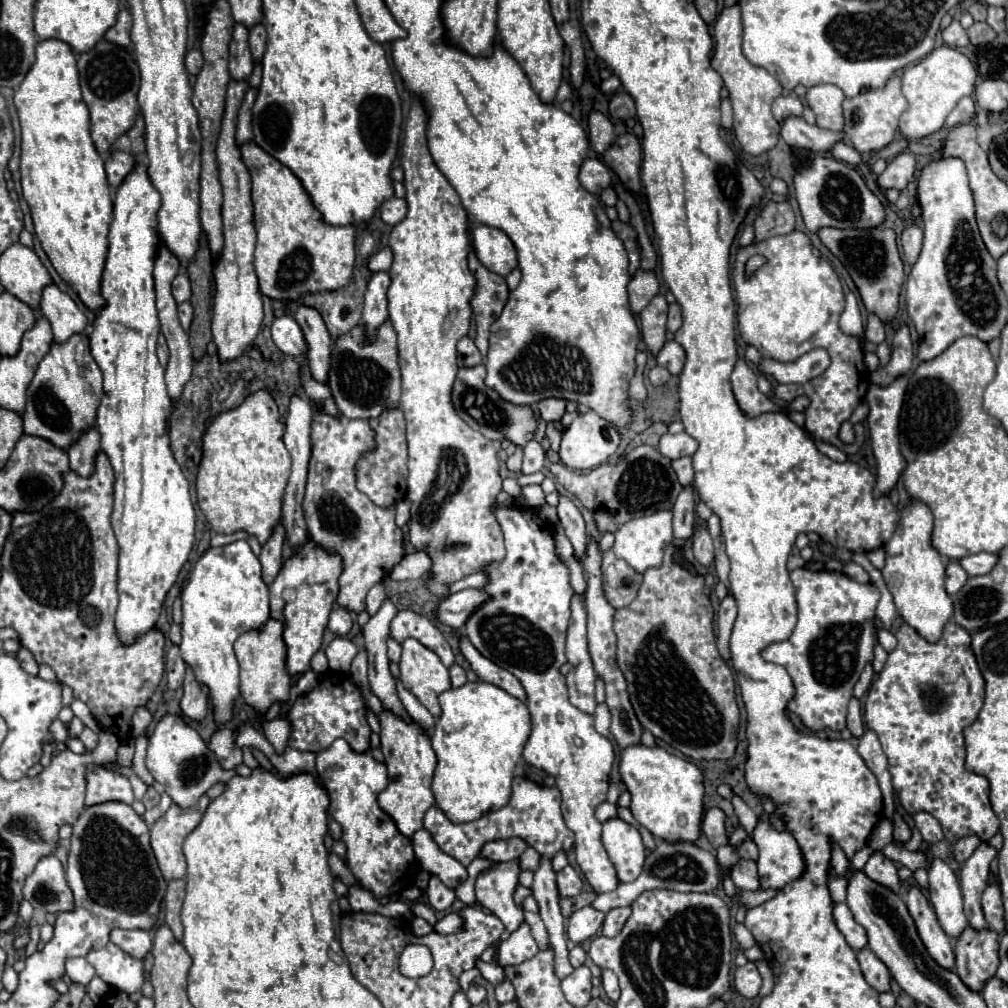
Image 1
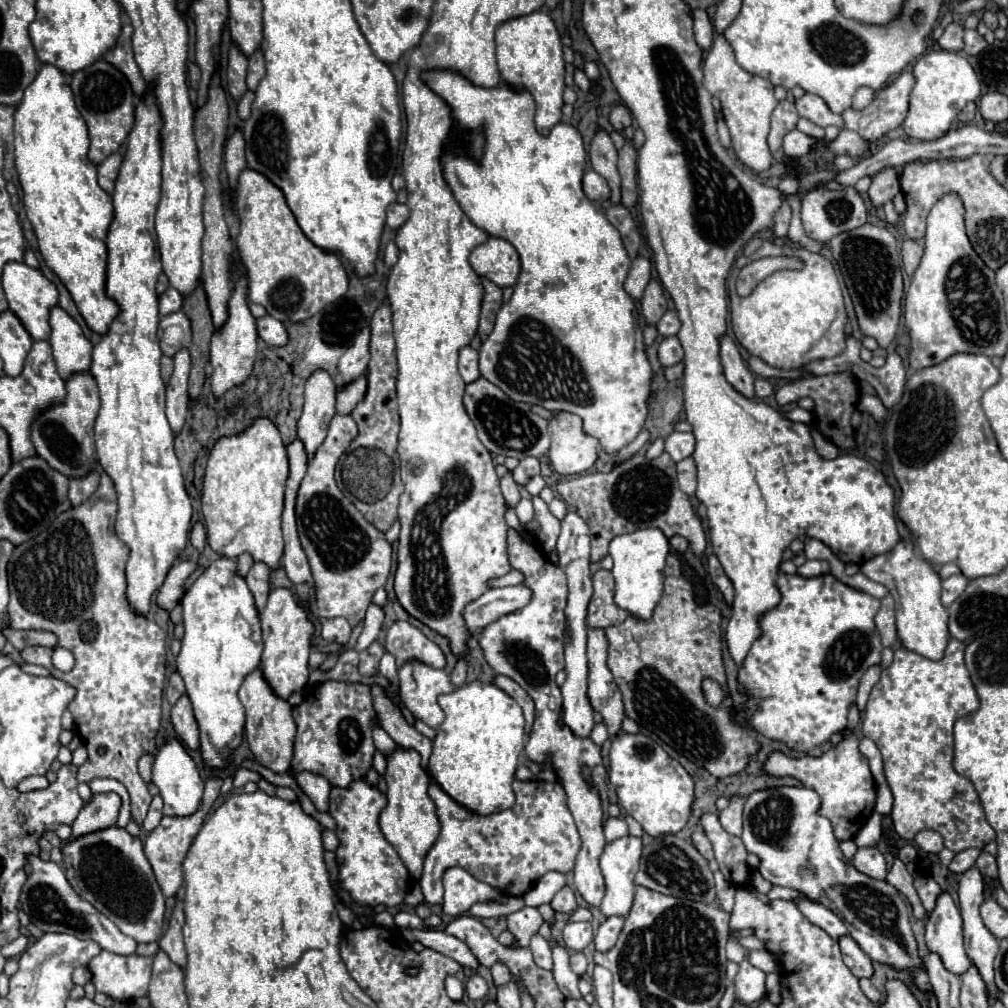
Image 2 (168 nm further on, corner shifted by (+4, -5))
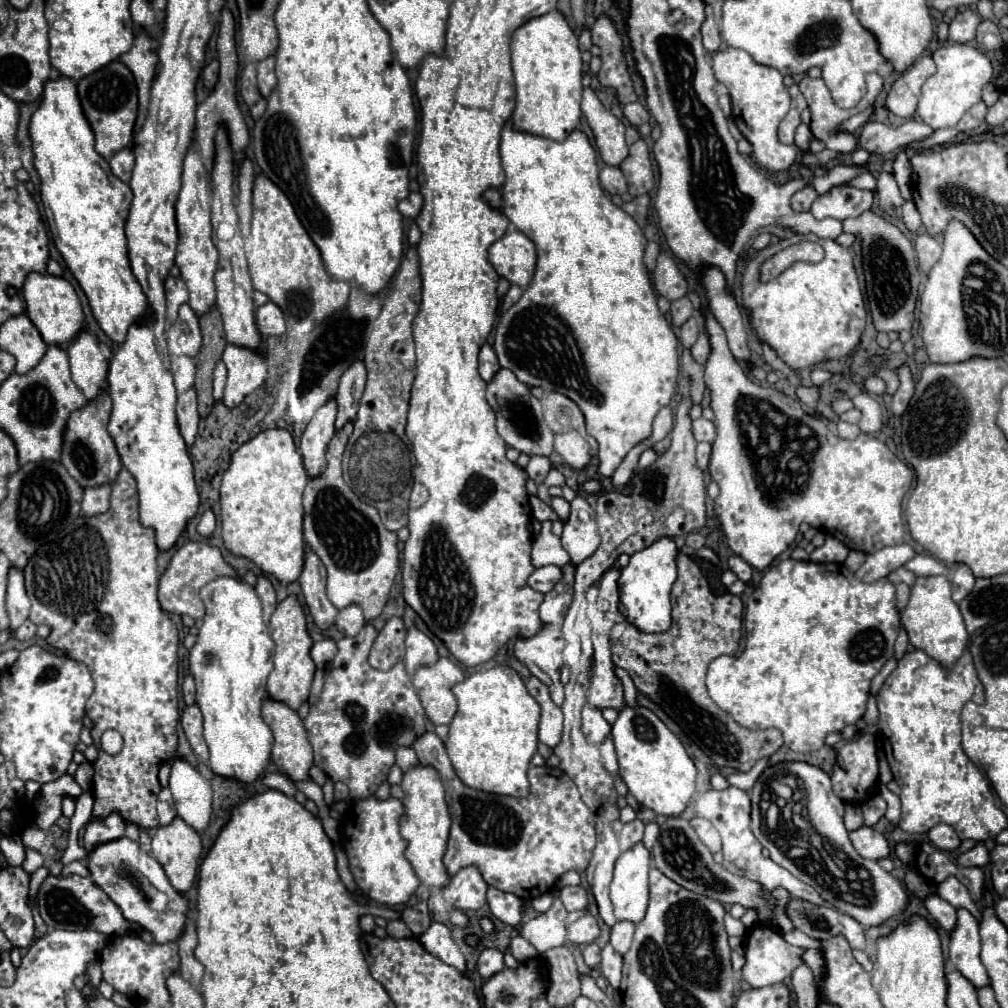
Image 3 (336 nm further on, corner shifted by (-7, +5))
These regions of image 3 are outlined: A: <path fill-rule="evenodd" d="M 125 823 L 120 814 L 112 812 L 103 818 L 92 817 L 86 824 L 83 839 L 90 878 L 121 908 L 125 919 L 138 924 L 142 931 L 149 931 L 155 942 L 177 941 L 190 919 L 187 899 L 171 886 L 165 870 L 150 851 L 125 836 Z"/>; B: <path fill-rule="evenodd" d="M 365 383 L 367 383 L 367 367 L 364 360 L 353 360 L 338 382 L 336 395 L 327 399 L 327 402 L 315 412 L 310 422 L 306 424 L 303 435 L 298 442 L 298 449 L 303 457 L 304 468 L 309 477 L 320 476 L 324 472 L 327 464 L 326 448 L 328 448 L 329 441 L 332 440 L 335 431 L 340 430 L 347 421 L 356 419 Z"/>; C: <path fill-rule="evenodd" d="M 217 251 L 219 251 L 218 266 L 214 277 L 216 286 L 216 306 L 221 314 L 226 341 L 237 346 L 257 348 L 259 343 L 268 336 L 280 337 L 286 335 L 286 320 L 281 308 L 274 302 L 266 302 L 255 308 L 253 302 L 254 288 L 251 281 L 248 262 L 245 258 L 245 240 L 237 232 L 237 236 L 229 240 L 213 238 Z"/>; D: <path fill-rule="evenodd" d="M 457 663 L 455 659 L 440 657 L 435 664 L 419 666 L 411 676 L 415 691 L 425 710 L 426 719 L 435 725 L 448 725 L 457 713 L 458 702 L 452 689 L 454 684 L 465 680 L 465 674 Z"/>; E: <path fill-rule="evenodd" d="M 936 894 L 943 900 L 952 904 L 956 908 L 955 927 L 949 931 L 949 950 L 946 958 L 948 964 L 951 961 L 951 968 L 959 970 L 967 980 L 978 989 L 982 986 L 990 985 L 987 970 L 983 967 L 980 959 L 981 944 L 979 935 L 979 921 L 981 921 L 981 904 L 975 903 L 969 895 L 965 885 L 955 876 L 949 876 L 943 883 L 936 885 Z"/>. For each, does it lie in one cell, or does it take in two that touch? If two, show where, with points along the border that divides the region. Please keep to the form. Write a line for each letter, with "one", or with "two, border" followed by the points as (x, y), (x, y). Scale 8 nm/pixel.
A: two, border (124, 836), (97, 843), (88, 851)
B: two, border (334, 397), (337, 407), (334, 422), (336, 429)
C: two, border (256, 309), (255, 325), (263, 339)
D: one
E: two, border (956, 908), (964, 907), (978, 921)

